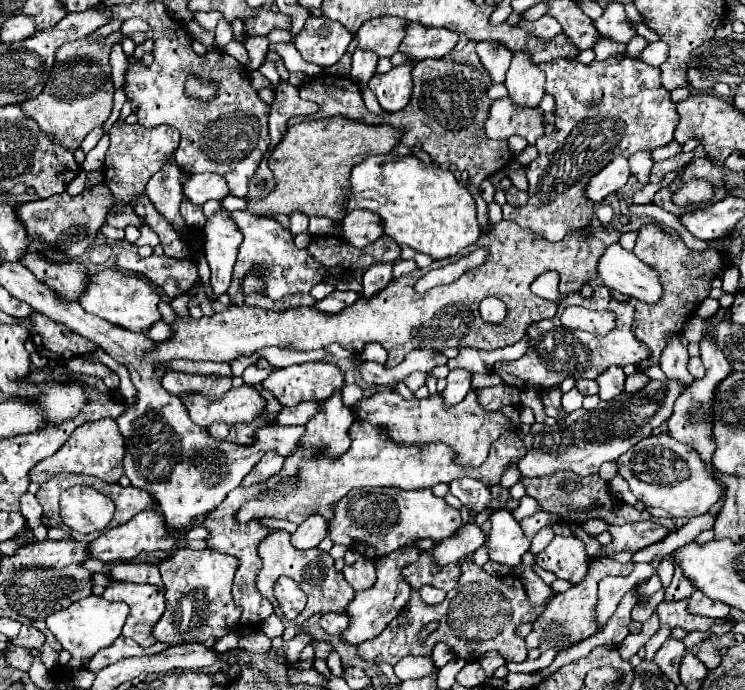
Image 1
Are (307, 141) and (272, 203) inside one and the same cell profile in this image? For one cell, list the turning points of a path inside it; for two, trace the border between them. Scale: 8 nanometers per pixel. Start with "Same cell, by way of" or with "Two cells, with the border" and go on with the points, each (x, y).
Same cell, by way of (302, 172)

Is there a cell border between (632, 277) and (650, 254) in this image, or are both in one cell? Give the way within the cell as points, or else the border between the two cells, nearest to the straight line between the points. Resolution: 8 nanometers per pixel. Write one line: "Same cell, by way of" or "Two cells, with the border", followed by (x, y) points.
Two cells, with the border (661, 286), (657, 271), (647, 266), (642, 260), (639, 260), (633, 252)

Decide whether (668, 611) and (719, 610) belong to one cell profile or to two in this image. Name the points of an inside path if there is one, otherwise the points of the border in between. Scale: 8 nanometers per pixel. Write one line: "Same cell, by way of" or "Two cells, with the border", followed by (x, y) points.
Two cells, with the border (688, 599), (687, 610), (691, 614), (706, 616), (714, 619), (729, 619)

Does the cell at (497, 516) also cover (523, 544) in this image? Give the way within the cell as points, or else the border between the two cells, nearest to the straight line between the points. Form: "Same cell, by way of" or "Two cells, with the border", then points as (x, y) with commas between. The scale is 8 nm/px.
Same cell, by way of (511, 543)

